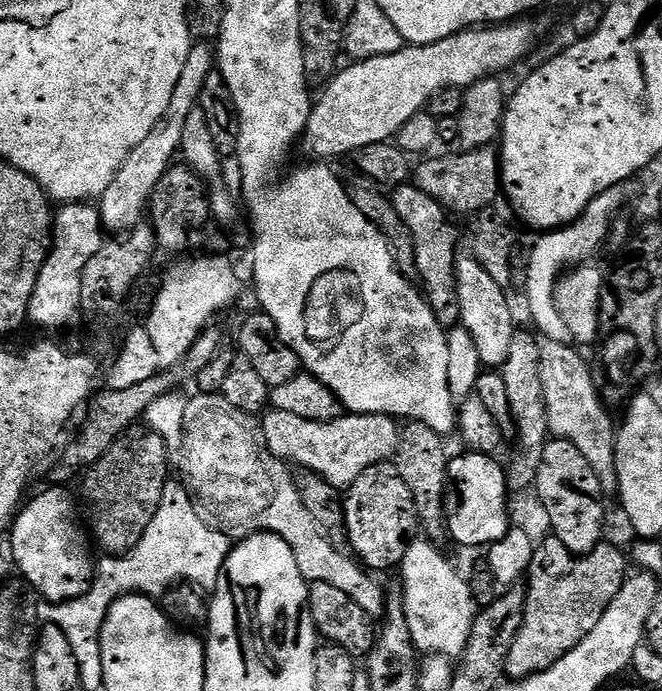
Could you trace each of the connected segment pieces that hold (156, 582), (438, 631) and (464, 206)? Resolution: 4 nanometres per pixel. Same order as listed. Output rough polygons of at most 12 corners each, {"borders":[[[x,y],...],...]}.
{"borders":[[[167,481],[138,546],[103,557],[84,596],[39,601],[70,648],[93,649],[126,595],[215,589],[231,549]],[[431,539],[398,573],[420,654],[460,658],[478,611]],[[489,146],[414,168],[415,187],[449,213],[491,209],[502,192]]]}

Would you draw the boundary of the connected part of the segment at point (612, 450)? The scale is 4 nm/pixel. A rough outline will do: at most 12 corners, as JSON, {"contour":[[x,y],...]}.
{"contour":[[545,339],[548,431],[616,492],[616,428],[575,347]]}

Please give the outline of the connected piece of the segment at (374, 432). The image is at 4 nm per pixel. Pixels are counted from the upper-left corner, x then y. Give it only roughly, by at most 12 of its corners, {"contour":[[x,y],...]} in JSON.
{"contour":[[263,413],[262,444],[337,490],[396,454],[393,417]]}

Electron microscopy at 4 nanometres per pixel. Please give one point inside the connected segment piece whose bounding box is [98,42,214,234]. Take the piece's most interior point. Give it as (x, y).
(127, 198)

